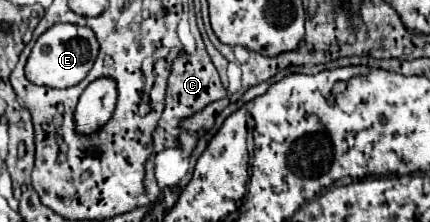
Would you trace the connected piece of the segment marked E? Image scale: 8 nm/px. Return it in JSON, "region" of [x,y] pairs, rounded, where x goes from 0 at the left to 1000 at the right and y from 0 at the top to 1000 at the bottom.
{"region":[[[126,108],[112,126],[74,216],[60,279],[60,351],[88,387],[158,396],[195,360],[228,252],[228,180],[214,126],[181,108]]]}

